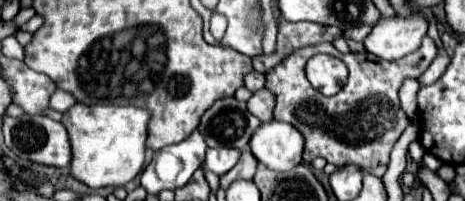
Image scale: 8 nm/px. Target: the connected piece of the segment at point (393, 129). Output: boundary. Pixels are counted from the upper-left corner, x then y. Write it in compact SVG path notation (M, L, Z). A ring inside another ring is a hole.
M429 35L424 36L421 47L415 53L409 53L407 57L397 61L383 61L365 51L343 55L337 53L337 49L331 43L319 43L313 47L297 49L293 55L289 55L283 63L279 63L267 73L267 89L271 89L277 95L275 119L291 123L303 133L303 161L307 163L311 163L315 157L323 157L327 159L327 163L333 163L337 167L345 163L355 163L363 169L387 165L393 145L409 125L409 119L401 109L399 89L405 79L419 79L436 54L437 45ZM317 53L339 57L341 61L345 61L349 69L347 85L341 89L341 93L333 97L325 97L323 93L313 89L305 75L307 59L311 59Z

